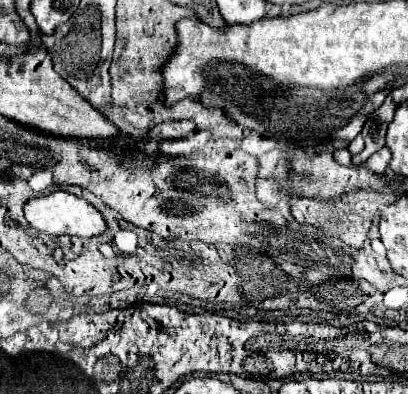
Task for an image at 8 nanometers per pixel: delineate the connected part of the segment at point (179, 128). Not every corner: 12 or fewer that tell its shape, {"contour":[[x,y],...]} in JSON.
{"contour":[[167,121],[149,131],[149,137],[183,139],[195,133],[193,121]]}

